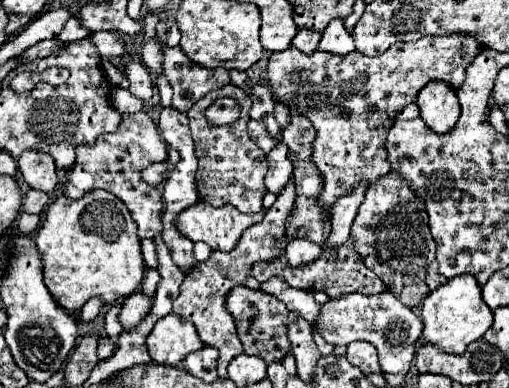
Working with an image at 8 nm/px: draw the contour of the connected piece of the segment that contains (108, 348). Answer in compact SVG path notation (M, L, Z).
M100 337L100 339L98 339L98 357L100 357L100 359L112 357L114 351L116 351L116 349L114 349L114 345L110 343L108 337Z

